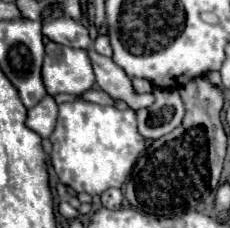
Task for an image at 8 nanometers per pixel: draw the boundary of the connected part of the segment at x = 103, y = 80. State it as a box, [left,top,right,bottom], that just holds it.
[88,49,154,111]

